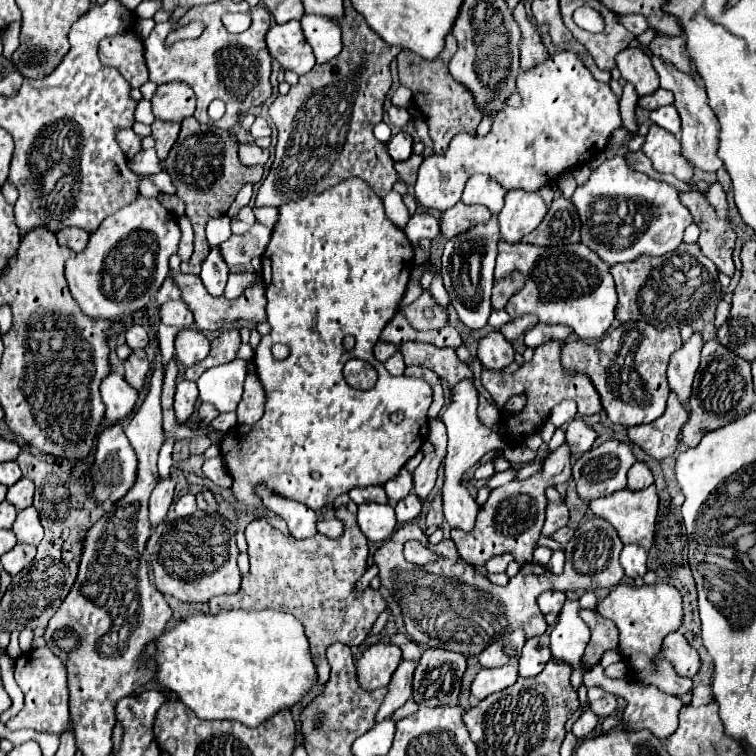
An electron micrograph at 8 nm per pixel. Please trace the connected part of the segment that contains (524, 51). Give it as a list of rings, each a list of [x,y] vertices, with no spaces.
[[[522,1],[517,4],[513,10],[513,16],[521,28],[521,70],[527,72],[531,70],[535,64],[541,64],[543,60],[547,60],[549,52],[543,46],[537,30],[533,28],[533,24],[527,20],[525,16],[525,6]]]

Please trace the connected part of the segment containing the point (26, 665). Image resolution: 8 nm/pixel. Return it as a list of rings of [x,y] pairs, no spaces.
[[[45,646],[39,650],[31,650],[21,654],[15,660],[15,682],[25,694],[25,704],[17,716],[13,716],[5,726],[9,730],[33,728],[39,732],[61,734],[71,728],[69,716],[69,696],[67,696],[67,670],[61,660]]]

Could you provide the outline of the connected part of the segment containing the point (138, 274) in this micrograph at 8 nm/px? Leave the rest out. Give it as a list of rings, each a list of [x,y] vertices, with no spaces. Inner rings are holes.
[[[139,196],[135,202],[127,204],[119,212],[111,214],[101,222],[101,226],[91,234],[89,244],[83,252],[79,252],[75,258],[67,260],[65,266],[65,278],[69,284],[69,292],[79,304],[81,312],[89,318],[101,318],[101,320],[113,320],[123,316],[125,312],[137,312],[141,310],[151,296],[159,290],[165,276],[169,274],[169,256],[177,252],[177,244],[181,238],[181,230],[177,224],[177,216],[167,212],[155,198],[147,200]]]

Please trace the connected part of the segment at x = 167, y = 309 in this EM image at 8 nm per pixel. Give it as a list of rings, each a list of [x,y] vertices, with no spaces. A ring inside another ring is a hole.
[[[173,300],[173,302],[165,302],[159,308],[161,314],[161,322],[165,326],[175,326],[175,328],[189,328],[193,324],[193,314],[187,308],[187,304],[183,304],[183,300]]]

